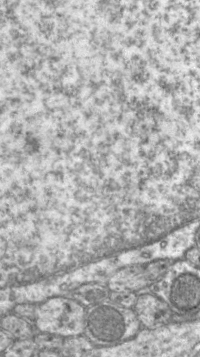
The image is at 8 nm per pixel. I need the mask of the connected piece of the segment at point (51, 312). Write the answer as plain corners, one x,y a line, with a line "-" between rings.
49,298
36,307
34,329
37,333
54,334
63,338
82,335
85,309
70,298

